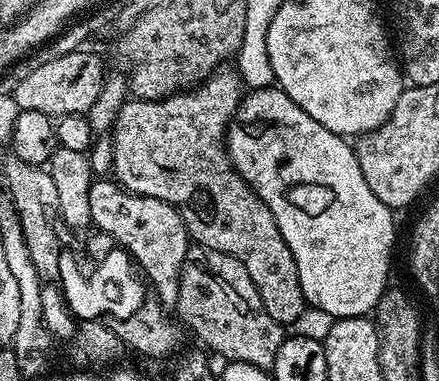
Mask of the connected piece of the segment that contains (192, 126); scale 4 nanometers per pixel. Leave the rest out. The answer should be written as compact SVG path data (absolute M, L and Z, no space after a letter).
M218 68L214 70L204 82L200 82L199 85L188 90L182 90L180 94L172 94L169 98L133 98L124 102L111 129L114 174L112 174L112 177L126 190L130 190L132 194L141 194L145 198L158 198L169 206L177 207L181 218L185 221L185 228L189 231L189 237L194 243L208 248L216 248L223 253L230 254L246 266L247 273L254 281L255 288L258 289L259 296L262 297L263 305L267 308L267 313L273 320L282 324L297 322L301 318L301 313L307 310L307 303L303 296L303 288L299 284L299 272L295 268L295 256L291 256L291 248L287 248L287 240L283 240L283 236L279 232L279 224L275 224L275 216L271 216L271 208L267 208L267 204L263 204L263 200L257 193L237 175L237 169L233 167L233 161L229 158L229 150L225 146L227 127L232 122L243 97L243 81L240 74L236 69L225 69Z

